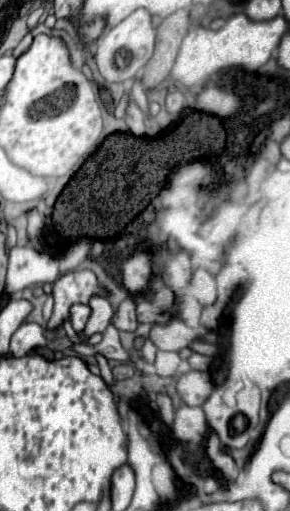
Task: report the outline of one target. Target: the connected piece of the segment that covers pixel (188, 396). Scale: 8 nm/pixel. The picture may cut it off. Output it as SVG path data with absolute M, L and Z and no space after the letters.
M191 370L177 380L177 392L187 406L201 406L211 392L211 378L207 372Z

